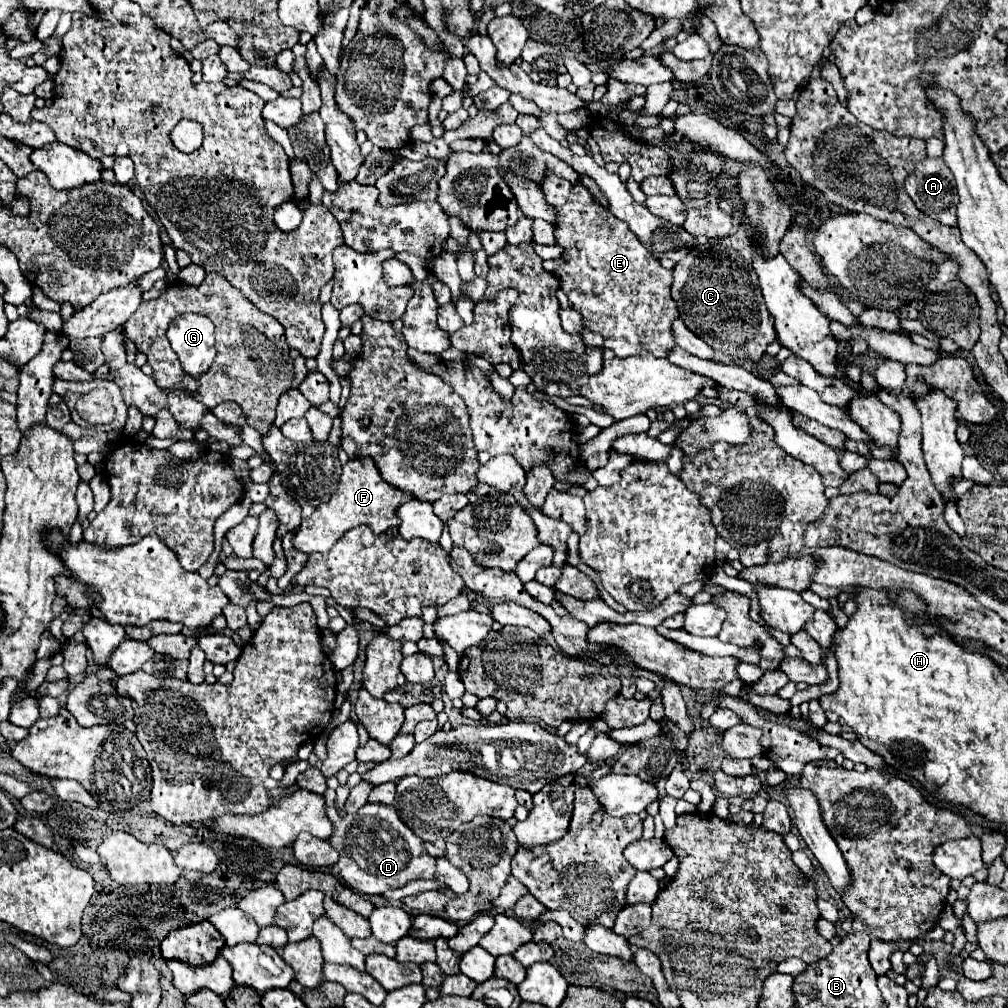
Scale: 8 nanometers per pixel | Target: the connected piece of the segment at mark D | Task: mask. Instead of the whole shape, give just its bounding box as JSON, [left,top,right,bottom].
[326,804,434,896]

